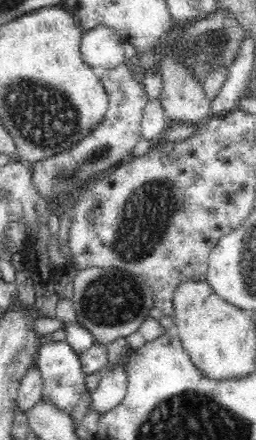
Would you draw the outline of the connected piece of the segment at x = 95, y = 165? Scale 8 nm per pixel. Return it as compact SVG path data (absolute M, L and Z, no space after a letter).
M124 62L119 66L101 70L100 77L109 97L104 121L71 150L33 163L33 185L37 187L45 205L49 198L55 203L85 186L99 173L131 158L133 146L142 139L141 120L149 99L144 84L133 78L131 69Z

